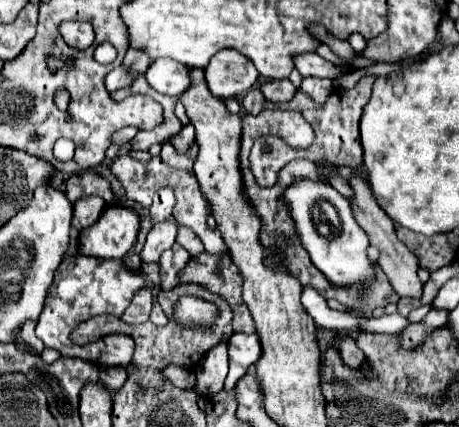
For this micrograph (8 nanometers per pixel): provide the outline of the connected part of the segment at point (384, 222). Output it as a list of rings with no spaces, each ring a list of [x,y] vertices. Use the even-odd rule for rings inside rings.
[[[352,178],[350,180],[352,184],[352,190],[354,190],[354,200],[352,200],[352,212],[354,212],[354,218],[356,222],[364,228],[364,232],[370,236],[370,242],[372,246],[376,246],[380,250],[380,268],[384,270],[384,274],[388,276],[392,288],[396,290],[398,296],[408,296],[408,298],[422,298],[422,282],[418,278],[418,258],[396,238],[396,232],[394,232],[394,222],[388,218],[386,212],[382,212],[382,208],[376,204],[376,198],[370,190],[370,186],[360,180],[360,178]]]

